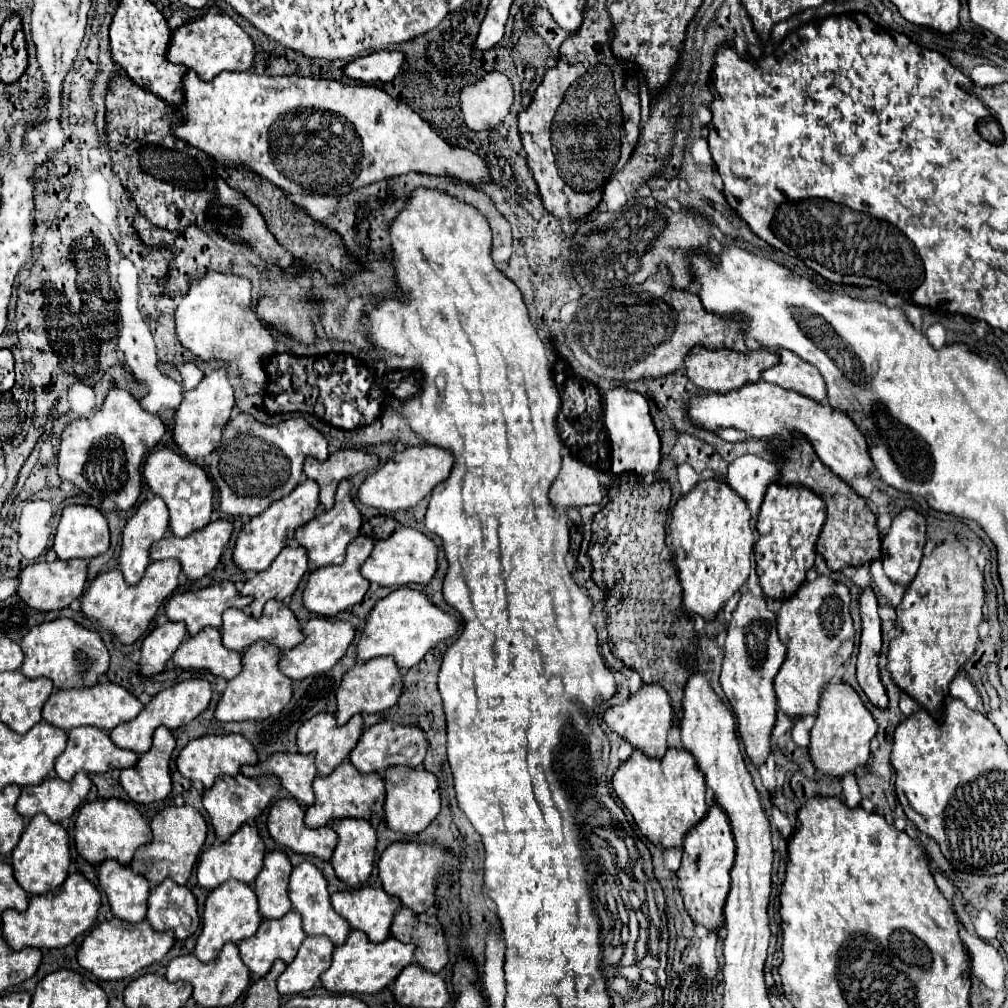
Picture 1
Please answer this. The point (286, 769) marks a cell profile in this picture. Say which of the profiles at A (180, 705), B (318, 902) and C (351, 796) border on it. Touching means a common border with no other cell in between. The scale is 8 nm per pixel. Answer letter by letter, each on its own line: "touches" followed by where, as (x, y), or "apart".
A: apart
B: apart
C: touches (313, 792)

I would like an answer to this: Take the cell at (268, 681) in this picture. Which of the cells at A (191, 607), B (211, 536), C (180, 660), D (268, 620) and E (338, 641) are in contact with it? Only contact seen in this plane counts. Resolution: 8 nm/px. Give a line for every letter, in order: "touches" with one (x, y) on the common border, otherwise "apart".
A: apart
B: apart
C: touches (240, 668)
D: touches (264, 641)
E: touches (281, 671)

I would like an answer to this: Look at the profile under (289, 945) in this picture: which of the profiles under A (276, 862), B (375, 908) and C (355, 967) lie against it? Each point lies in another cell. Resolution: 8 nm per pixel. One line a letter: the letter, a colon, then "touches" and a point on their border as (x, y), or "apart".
A: touches (277, 918)
B: apart
C: apart

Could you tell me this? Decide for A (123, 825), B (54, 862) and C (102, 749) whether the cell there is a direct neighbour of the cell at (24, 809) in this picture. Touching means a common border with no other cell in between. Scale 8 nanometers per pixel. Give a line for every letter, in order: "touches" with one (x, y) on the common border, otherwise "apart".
A: touches (79, 806)
B: touches (46, 815)
C: touches (72, 778)

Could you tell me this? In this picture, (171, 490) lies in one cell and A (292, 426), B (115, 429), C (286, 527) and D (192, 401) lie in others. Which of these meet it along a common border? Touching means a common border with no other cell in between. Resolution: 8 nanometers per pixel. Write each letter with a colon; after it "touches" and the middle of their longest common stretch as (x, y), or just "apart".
A: touches (211, 482)
B: touches (143, 462)
C: apart
D: touches (187, 457)

